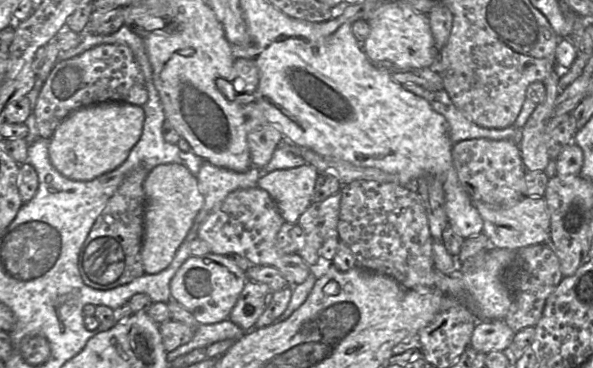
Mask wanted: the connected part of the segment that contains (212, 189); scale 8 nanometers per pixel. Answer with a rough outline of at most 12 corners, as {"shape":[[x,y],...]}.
{"shape":[[202,164],[196,178],[203,207],[184,240],[178,270],[215,206],[235,190],[258,187],[263,170],[239,173]]}

